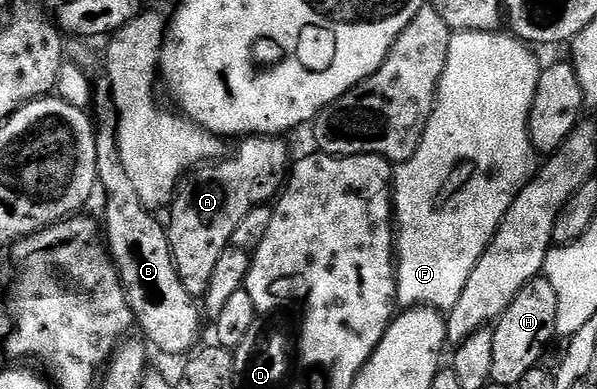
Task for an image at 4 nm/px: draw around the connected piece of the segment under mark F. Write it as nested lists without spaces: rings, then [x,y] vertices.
[[[464,31],[452,33],[449,44],[449,56],[445,64],[445,72],[439,81],[439,93],[435,96],[435,107],[431,119],[423,133],[421,144],[417,152],[408,162],[398,163],[393,170],[393,222],[397,227],[397,265],[395,267],[395,297],[398,305],[403,308],[412,306],[433,306],[440,312],[446,312],[457,304],[461,292],[468,282],[473,268],[477,268],[477,260],[481,260],[483,253],[489,248],[505,212],[513,204],[513,200],[529,184],[529,180],[537,173],[537,151],[529,136],[529,116],[531,105],[537,92],[541,62],[535,59],[530,45],[524,44],[510,33],[504,32]]]

